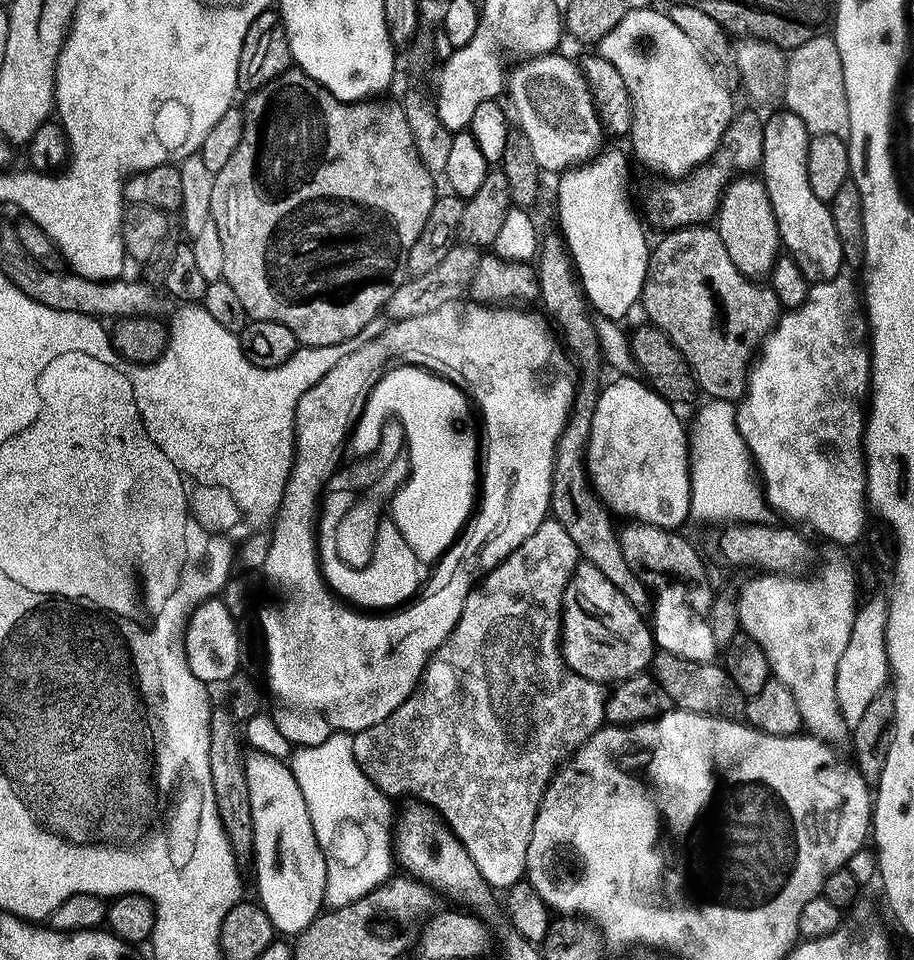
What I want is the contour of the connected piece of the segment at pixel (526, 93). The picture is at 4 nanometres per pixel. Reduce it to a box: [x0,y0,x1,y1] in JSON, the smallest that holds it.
[506,54,606,174]

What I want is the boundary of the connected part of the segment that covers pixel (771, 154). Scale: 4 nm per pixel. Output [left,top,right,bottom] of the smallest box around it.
[762,110,845,283]

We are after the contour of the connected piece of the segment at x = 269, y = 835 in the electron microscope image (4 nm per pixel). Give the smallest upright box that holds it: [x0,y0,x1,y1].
[243,750,326,938]

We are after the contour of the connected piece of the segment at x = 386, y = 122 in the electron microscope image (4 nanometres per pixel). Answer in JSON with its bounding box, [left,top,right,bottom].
[210,70,438,348]

